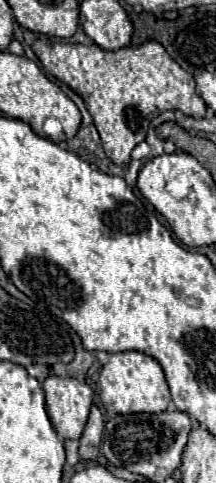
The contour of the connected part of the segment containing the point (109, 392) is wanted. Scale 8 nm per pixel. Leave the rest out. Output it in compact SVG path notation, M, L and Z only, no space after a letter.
M117 352L111 354L109 362L101 368L99 376L99 396L107 412L111 414L161 414L171 402L169 384L165 380L159 362L143 352Z

